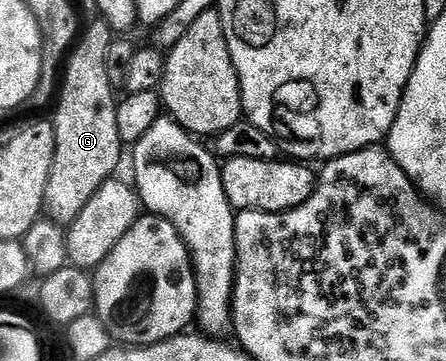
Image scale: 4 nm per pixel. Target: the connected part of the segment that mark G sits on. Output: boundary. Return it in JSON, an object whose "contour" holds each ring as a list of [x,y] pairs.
{"contour":[[[97,18],[86,32],[84,29],[80,33],[63,68],[63,79],[55,100],[57,113],[51,116],[55,130],[55,158],[47,178],[43,209],[44,215],[60,226],[73,224],[75,218],[79,218],[79,210],[91,202],[95,190],[118,175],[123,149],[116,122],[119,100],[117,96],[113,97],[115,86],[107,74],[107,50],[114,39],[113,29],[104,19]]]}

